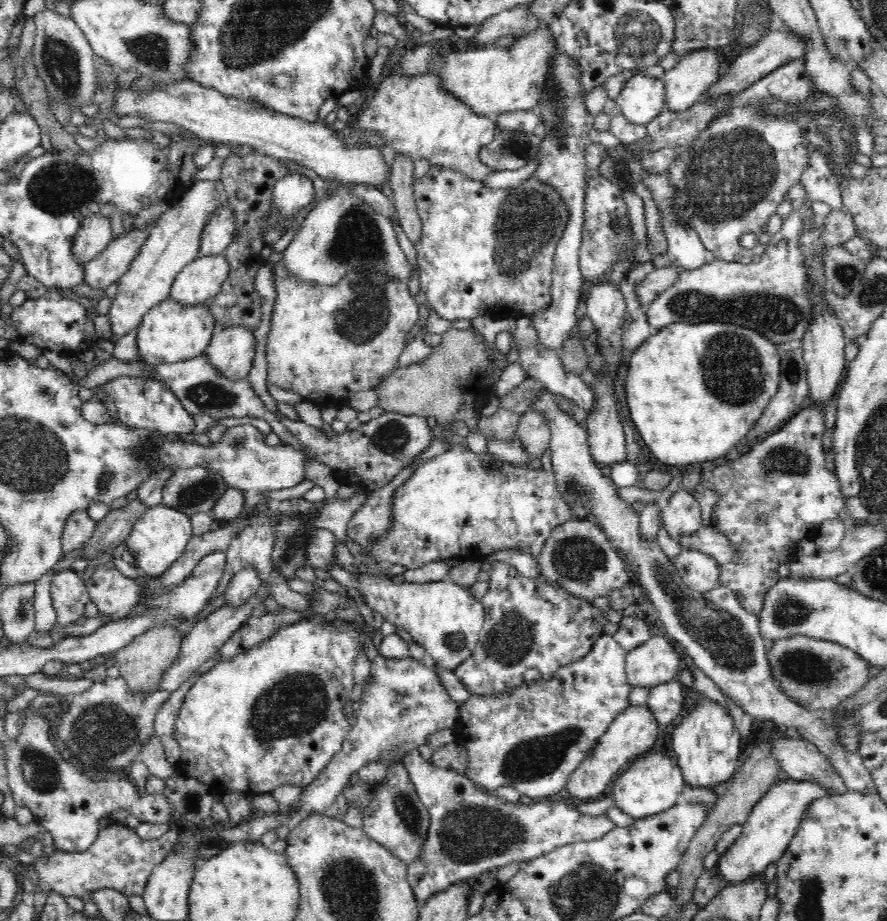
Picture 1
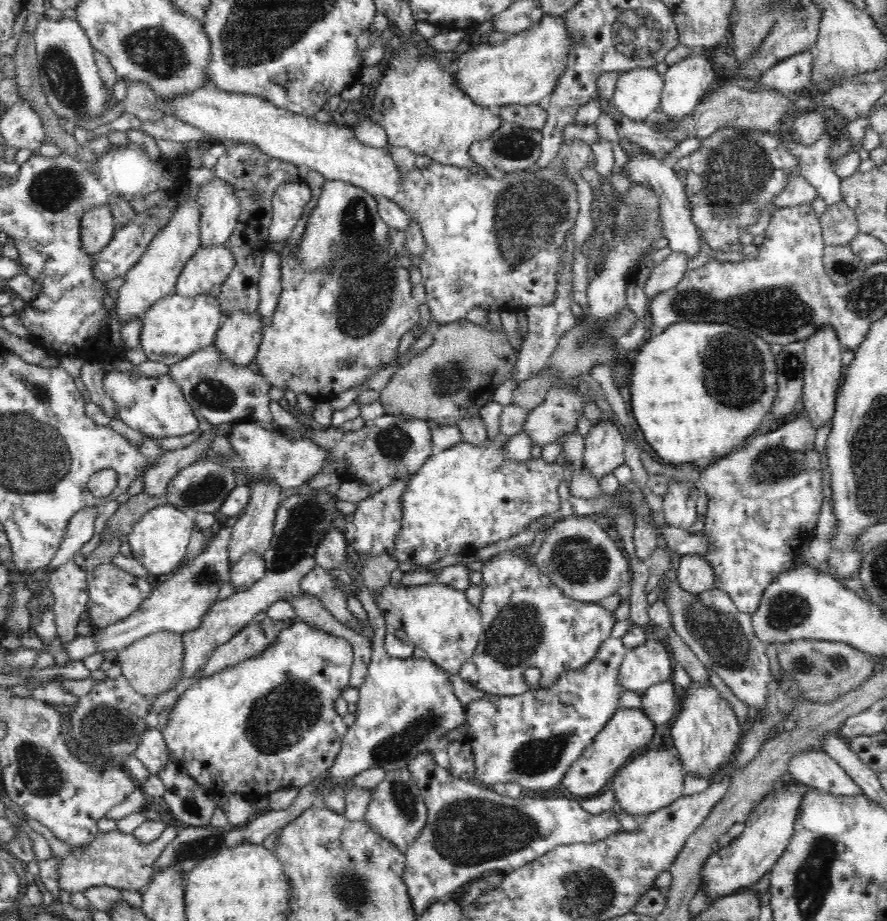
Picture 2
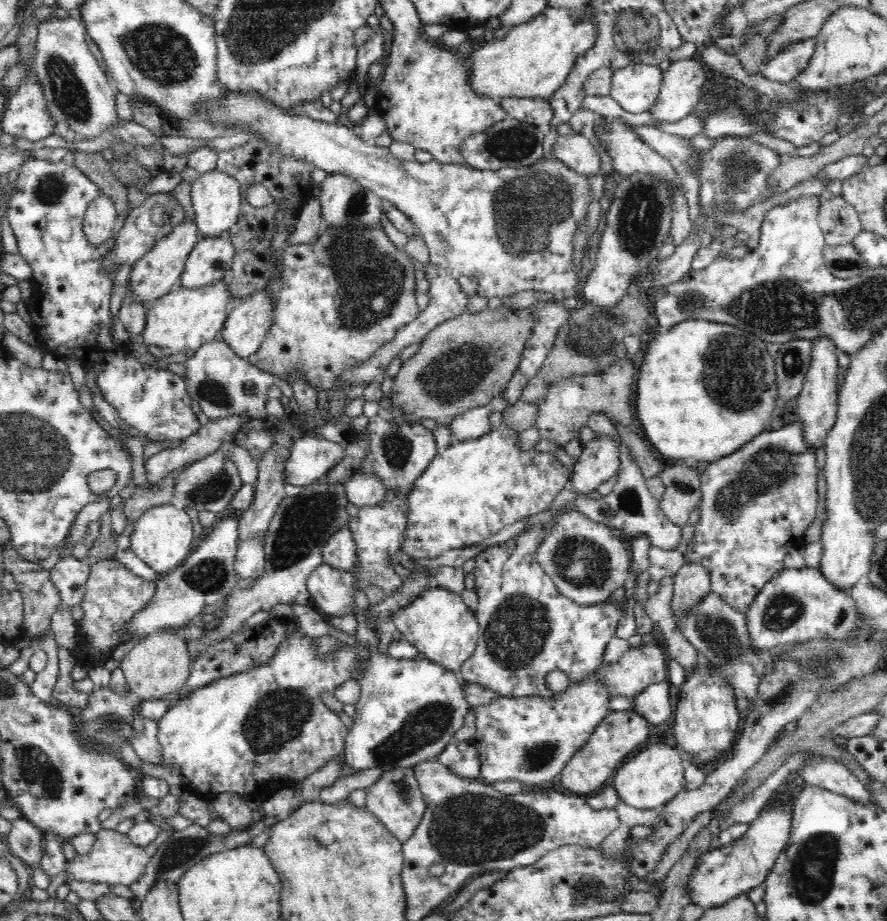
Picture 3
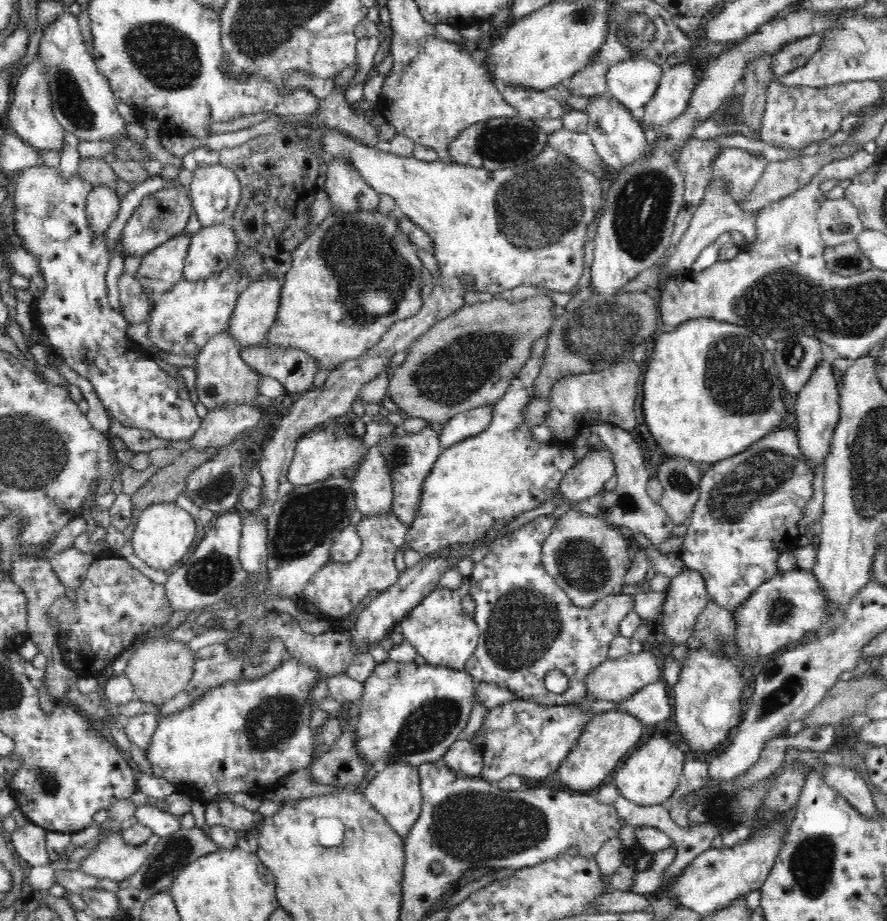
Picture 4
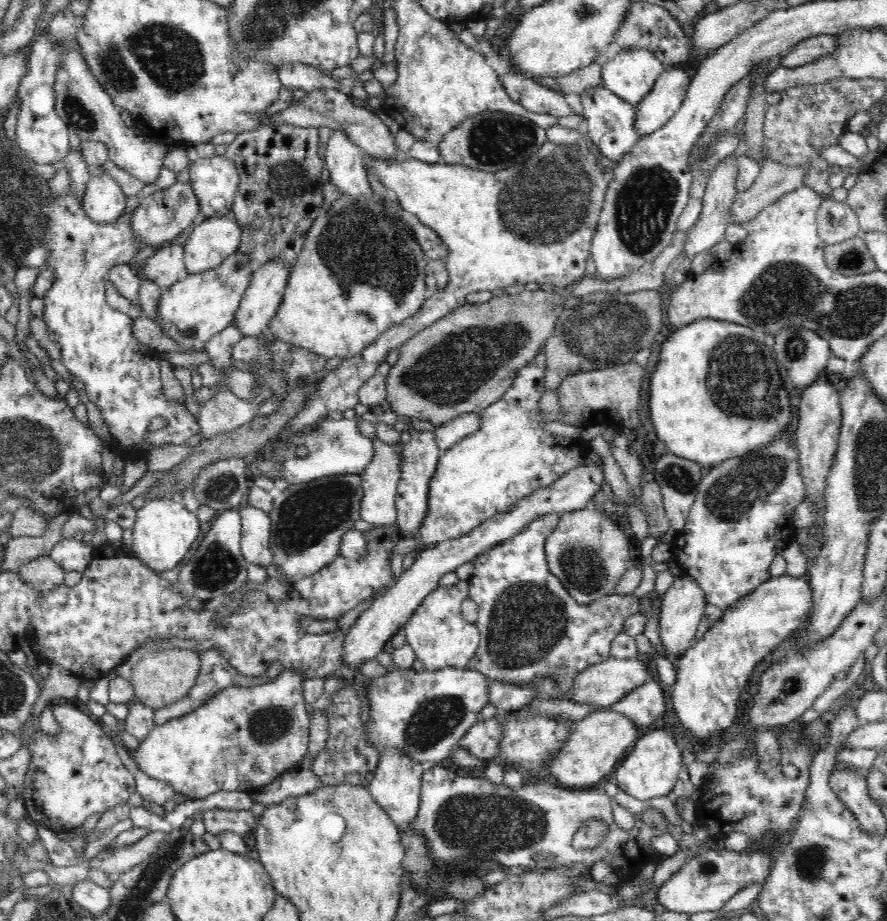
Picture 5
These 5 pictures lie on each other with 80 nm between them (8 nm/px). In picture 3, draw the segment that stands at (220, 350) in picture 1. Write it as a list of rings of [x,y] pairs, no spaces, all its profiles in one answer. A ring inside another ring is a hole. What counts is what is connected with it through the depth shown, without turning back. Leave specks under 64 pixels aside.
[[[272,287],[255,290],[238,298],[228,315],[220,337],[242,358],[248,359],[264,342],[266,333],[274,325],[277,297]]]

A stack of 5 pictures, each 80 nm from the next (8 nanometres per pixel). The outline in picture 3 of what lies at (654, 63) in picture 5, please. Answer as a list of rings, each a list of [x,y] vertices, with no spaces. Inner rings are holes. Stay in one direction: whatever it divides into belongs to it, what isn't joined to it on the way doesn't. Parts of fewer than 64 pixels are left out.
[[[628,63],[613,69],[609,95],[624,111],[649,112],[657,101],[663,71],[652,63]]]

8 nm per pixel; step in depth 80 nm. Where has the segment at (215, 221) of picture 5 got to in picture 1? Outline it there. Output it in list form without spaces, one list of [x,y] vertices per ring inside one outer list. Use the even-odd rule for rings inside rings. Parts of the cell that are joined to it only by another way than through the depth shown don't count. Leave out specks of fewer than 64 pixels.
[[[225,255],[199,256],[176,275],[169,298],[182,305],[206,304],[220,292],[229,272]]]

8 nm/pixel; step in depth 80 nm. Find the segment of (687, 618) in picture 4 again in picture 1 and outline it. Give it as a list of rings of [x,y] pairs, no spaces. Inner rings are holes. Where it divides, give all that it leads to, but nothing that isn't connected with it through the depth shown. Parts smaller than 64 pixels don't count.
[[[682,548],[674,563],[690,590],[706,593],[720,586],[720,563],[705,552]]]

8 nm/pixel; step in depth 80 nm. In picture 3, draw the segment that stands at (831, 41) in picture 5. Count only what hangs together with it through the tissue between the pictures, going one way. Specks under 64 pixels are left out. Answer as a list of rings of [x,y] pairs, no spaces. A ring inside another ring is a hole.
[[[806,38],[806,40],[800,40],[800,42],[792,42],[788,48],[784,48],[780,54],[772,56],[769,62],[764,66],[762,70],[762,76],[784,83],[790,82],[792,85],[796,85],[791,80],[804,68],[808,66],[808,62],[812,59],[817,46],[817,38]]]

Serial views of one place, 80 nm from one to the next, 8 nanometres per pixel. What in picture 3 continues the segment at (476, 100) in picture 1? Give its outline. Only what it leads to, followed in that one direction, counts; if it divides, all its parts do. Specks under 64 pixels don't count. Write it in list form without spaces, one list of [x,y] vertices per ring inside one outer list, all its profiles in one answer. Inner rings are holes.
[[[592,2],[576,8],[548,6],[530,22],[514,26],[501,40],[489,38],[471,54],[472,87],[498,100],[505,96],[549,98],[566,82],[579,59],[596,47],[599,33]]]

